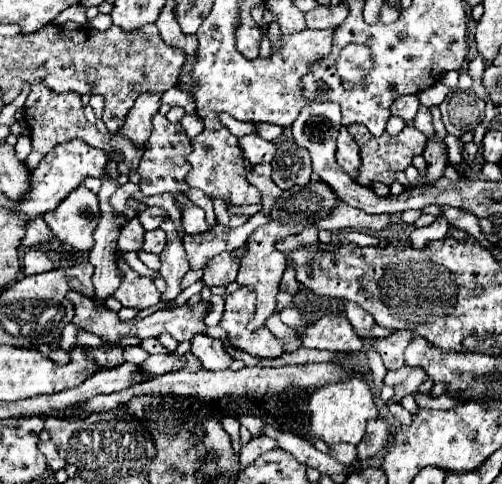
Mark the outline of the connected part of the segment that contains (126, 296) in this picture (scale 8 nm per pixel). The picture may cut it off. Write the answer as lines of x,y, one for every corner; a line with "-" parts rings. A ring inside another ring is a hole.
118,259
118,267
124,273
124,279
114,297
122,303
122,307
146,309
161,301
161,293
154,287
152,279
134,273
134,269
130,269
130,265
126,265
122,259

